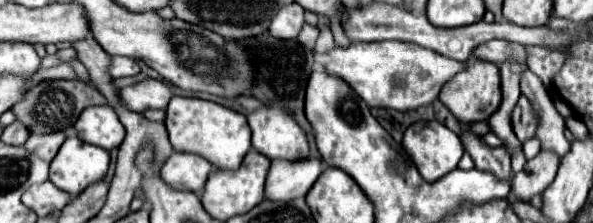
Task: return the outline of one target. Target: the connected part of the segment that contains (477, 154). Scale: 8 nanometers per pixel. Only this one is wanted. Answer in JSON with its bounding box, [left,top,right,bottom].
[462,127,514,177]

